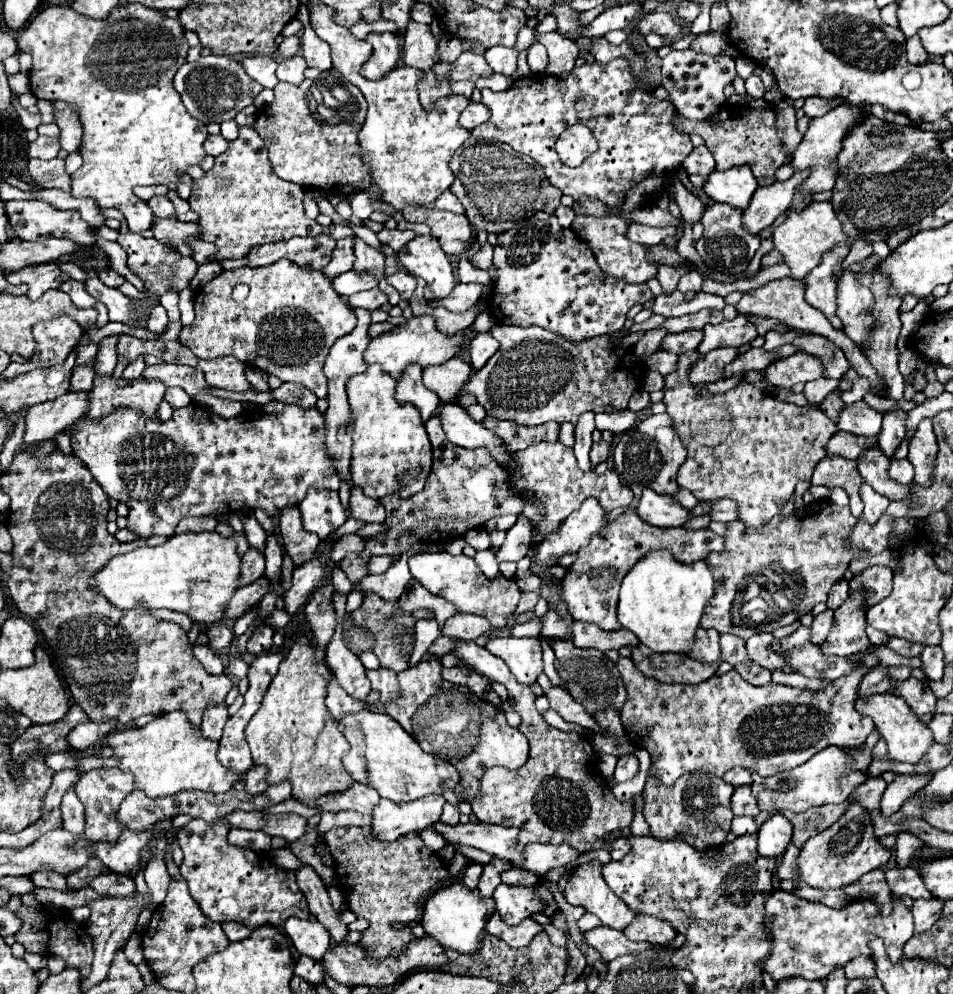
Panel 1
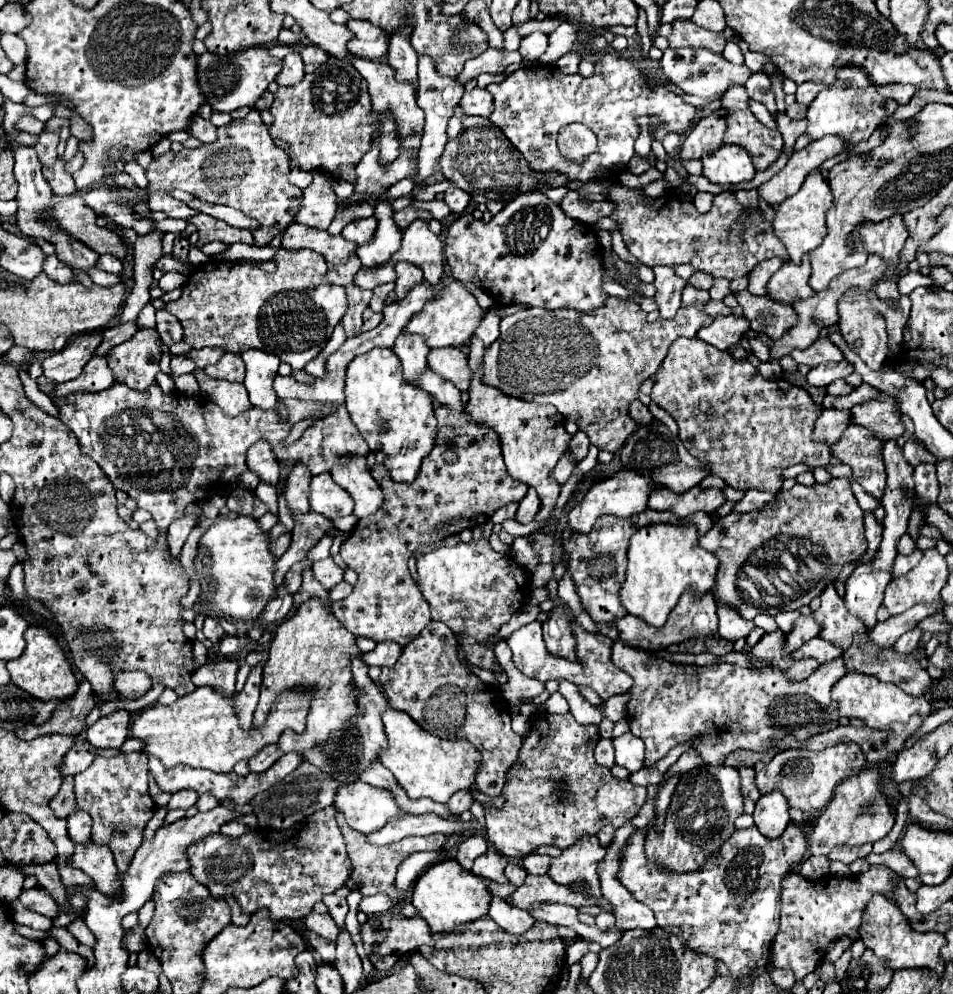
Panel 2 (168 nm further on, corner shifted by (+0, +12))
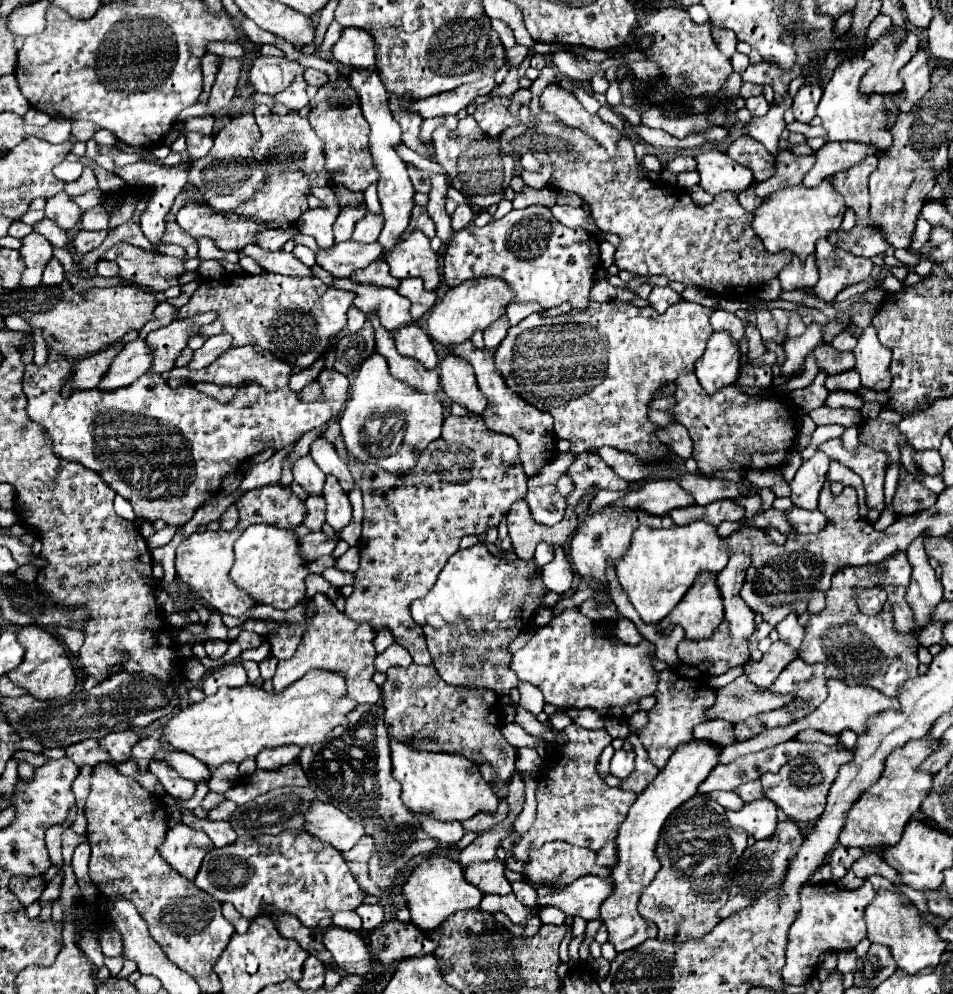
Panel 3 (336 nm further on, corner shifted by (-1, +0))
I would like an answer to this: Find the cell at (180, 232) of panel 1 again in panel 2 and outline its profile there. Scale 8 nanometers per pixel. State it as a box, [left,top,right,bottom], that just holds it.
[188,214,252,244]

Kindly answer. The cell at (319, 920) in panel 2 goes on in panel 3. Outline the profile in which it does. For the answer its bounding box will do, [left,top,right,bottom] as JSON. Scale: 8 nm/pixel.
[323,926,373,974]

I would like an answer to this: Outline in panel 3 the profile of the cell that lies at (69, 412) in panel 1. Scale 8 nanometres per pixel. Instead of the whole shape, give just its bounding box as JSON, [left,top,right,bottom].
[101,338,153,390]

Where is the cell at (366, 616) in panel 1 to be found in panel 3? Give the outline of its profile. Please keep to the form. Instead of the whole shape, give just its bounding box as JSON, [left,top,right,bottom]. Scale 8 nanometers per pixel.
[335,414,527,664]

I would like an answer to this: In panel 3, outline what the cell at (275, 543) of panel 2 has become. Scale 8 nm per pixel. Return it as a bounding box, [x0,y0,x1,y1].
[301,532,341,562]

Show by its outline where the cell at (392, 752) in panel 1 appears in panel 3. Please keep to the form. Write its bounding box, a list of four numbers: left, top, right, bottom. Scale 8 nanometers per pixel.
[391,740,499,820]

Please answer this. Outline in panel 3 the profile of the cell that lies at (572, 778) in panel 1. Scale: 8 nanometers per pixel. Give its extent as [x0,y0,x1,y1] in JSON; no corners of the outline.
[501,724,637,860]

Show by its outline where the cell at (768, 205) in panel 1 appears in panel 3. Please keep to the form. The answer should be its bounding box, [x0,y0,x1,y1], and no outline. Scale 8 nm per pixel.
[803,142,879,186]

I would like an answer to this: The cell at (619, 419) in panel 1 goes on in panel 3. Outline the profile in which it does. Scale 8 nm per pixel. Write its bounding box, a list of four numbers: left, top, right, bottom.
[657,424,693,460]

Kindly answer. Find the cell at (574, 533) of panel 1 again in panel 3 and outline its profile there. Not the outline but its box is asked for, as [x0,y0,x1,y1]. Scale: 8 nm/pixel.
[617,480,695,516]

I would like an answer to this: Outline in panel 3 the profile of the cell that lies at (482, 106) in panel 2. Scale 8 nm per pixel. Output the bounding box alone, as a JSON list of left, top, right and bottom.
[475,96,793,298]

